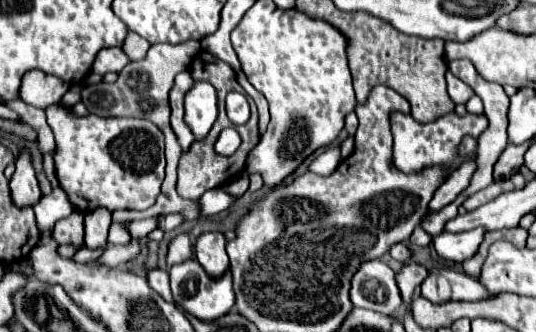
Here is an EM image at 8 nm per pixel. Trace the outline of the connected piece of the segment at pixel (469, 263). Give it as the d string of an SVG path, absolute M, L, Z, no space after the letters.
M482 241L482 245L478 247L478 253L462 263L464 271L466 271L470 277L478 277L478 275L480 275L480 267L482 267L482 263L484 263L484 257L486 257L486 251L488 251L488 245L492 245L492 241Z

